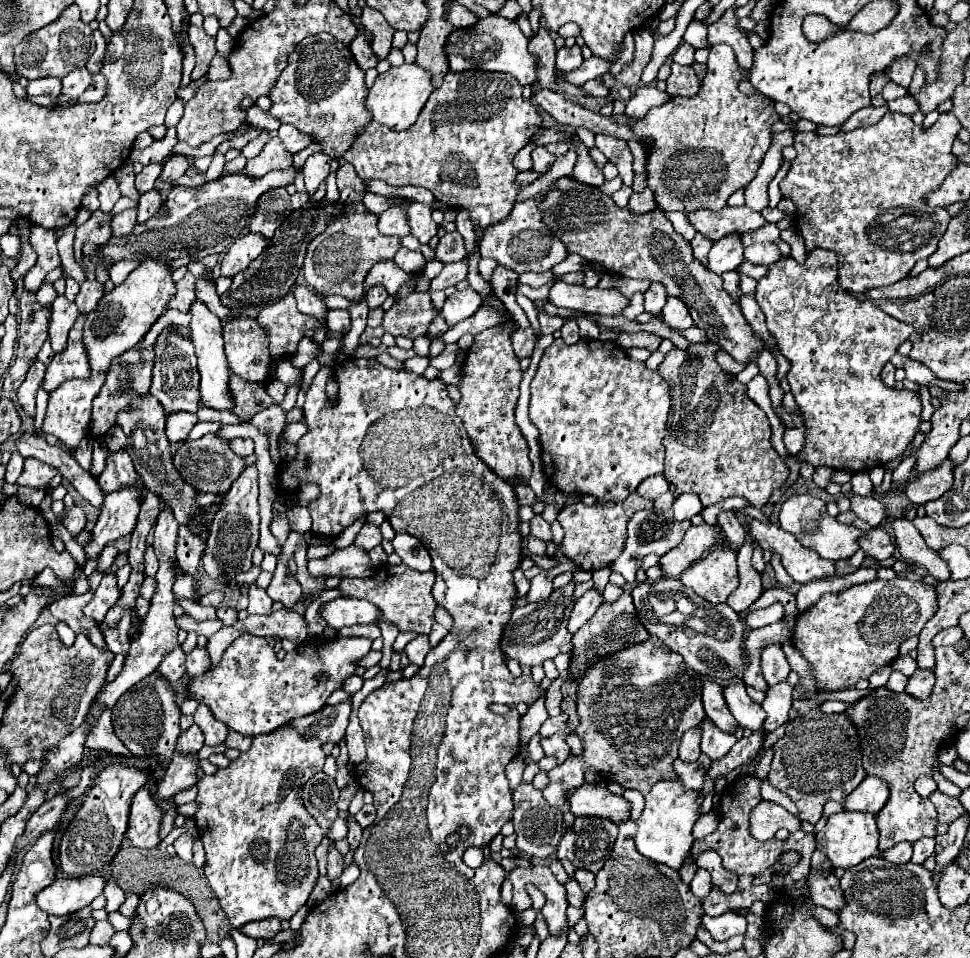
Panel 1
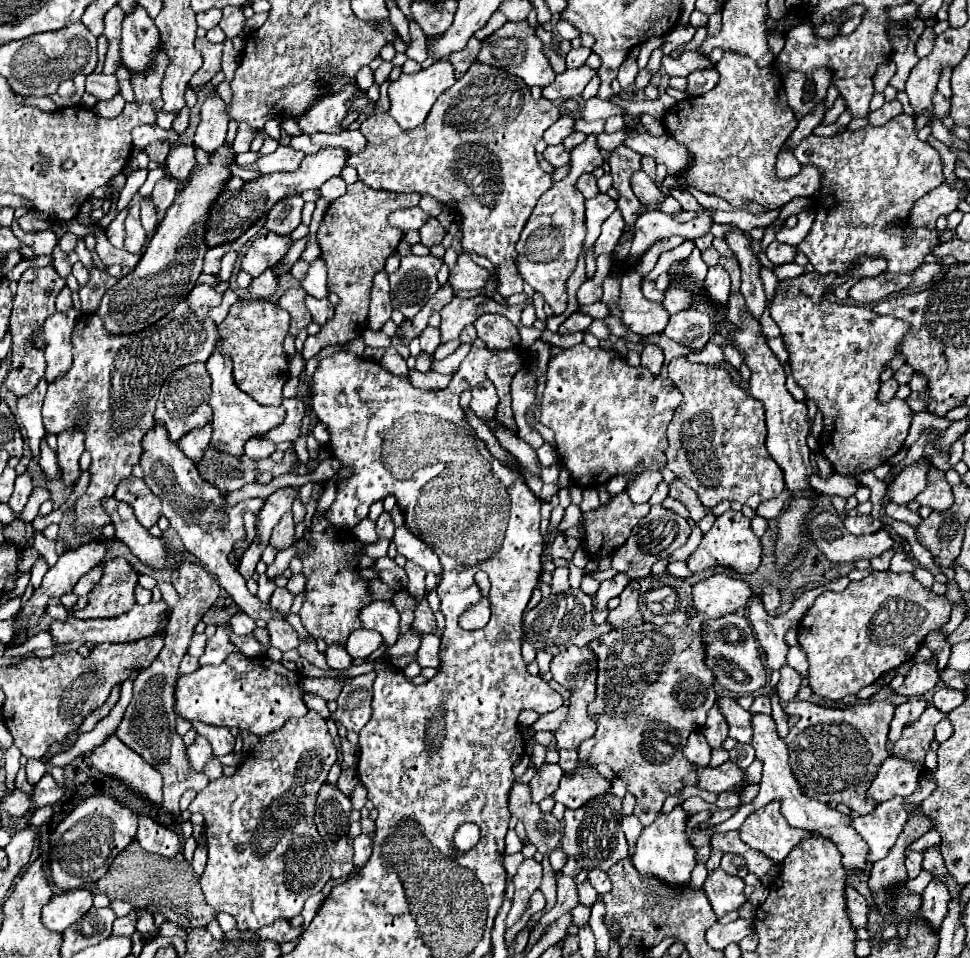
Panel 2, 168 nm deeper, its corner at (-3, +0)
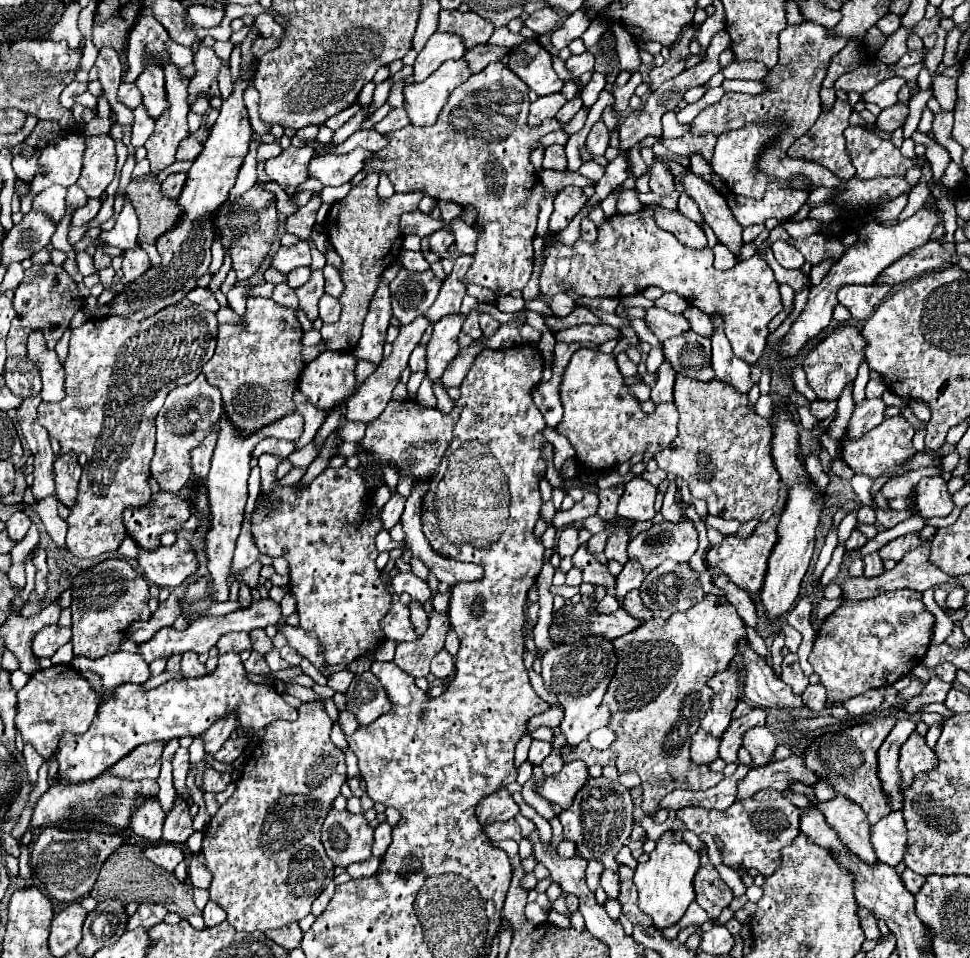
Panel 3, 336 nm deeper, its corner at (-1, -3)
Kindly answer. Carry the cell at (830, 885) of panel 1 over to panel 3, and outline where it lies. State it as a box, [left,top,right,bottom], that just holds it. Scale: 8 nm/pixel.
[858,907,880,939]

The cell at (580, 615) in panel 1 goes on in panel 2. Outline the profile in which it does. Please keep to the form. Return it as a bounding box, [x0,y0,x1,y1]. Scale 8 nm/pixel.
[594,574,630,610]

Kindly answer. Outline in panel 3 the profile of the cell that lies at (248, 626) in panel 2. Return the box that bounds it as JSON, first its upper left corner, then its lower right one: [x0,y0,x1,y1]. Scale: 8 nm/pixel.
[250,629,272,653]

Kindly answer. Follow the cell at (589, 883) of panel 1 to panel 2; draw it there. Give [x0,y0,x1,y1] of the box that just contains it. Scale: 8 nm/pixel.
[588,868,612,894]

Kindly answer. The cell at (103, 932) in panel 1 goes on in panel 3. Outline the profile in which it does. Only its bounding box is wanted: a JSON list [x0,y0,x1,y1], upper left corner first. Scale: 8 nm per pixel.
[126,903,166,929]

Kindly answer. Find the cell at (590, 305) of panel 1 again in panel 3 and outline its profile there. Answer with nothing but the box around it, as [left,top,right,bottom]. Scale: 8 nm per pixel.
[644,307,690,341]

